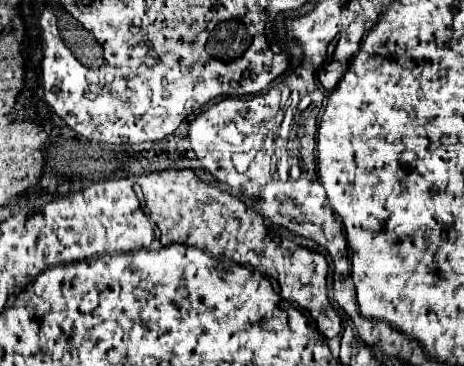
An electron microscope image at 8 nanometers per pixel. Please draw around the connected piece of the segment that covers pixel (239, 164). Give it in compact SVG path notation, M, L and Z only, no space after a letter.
M246 149L246 151L238 151L238 153L234 153L232 155L232 163L236 161L236 171L238 173L248 173L250 169L252 169L252 165L254 165L254 161L256 161L256 149Z

